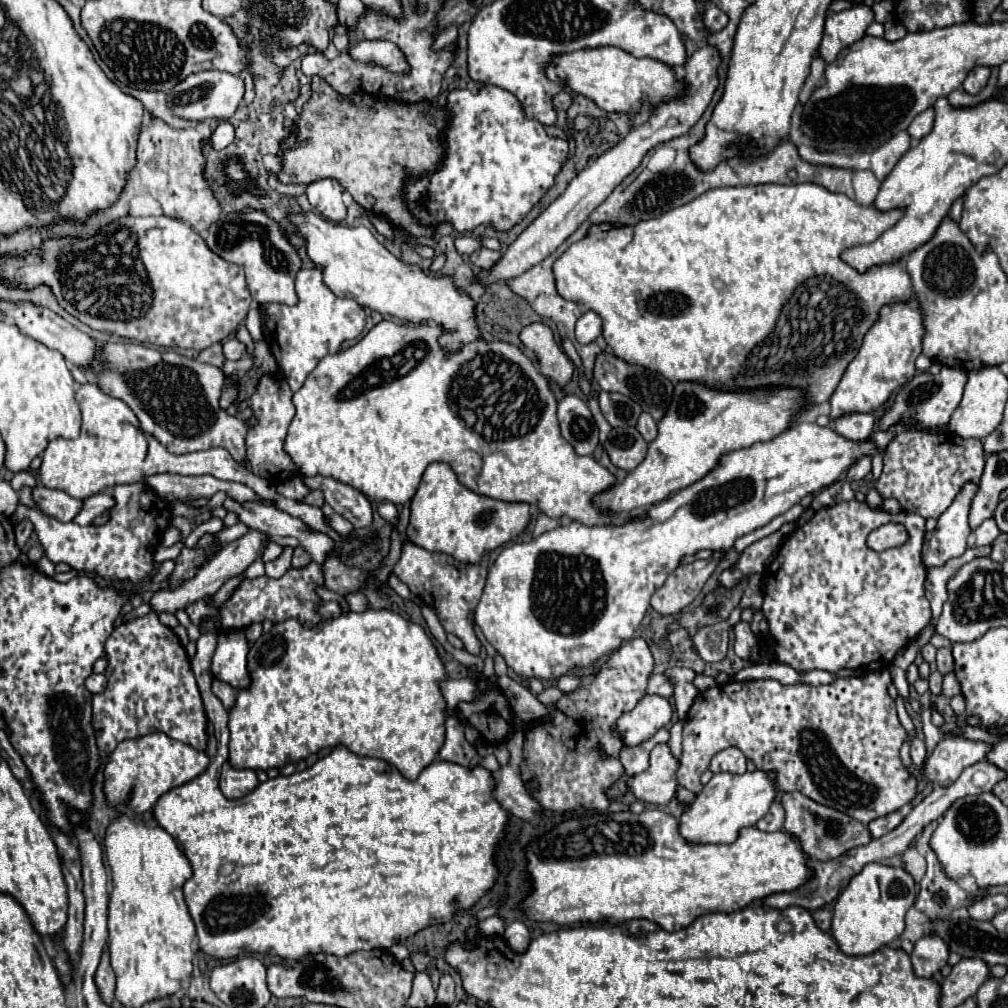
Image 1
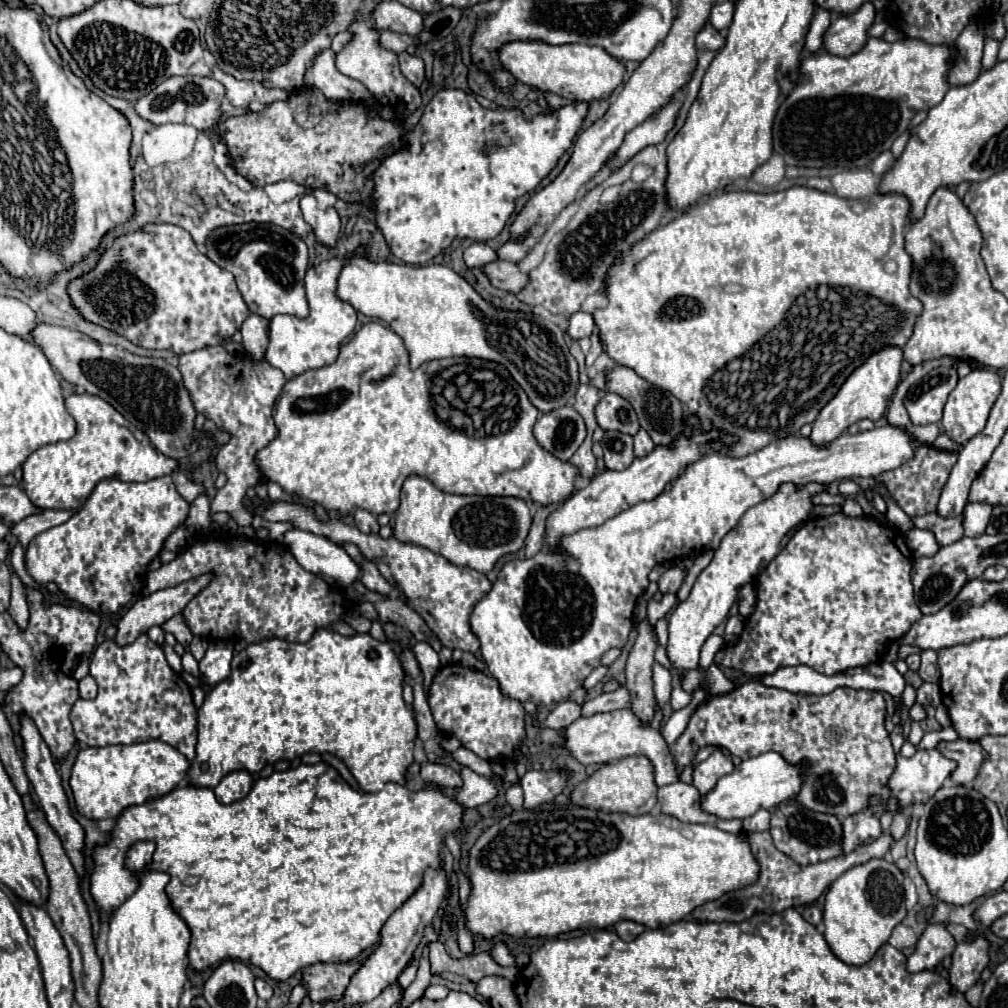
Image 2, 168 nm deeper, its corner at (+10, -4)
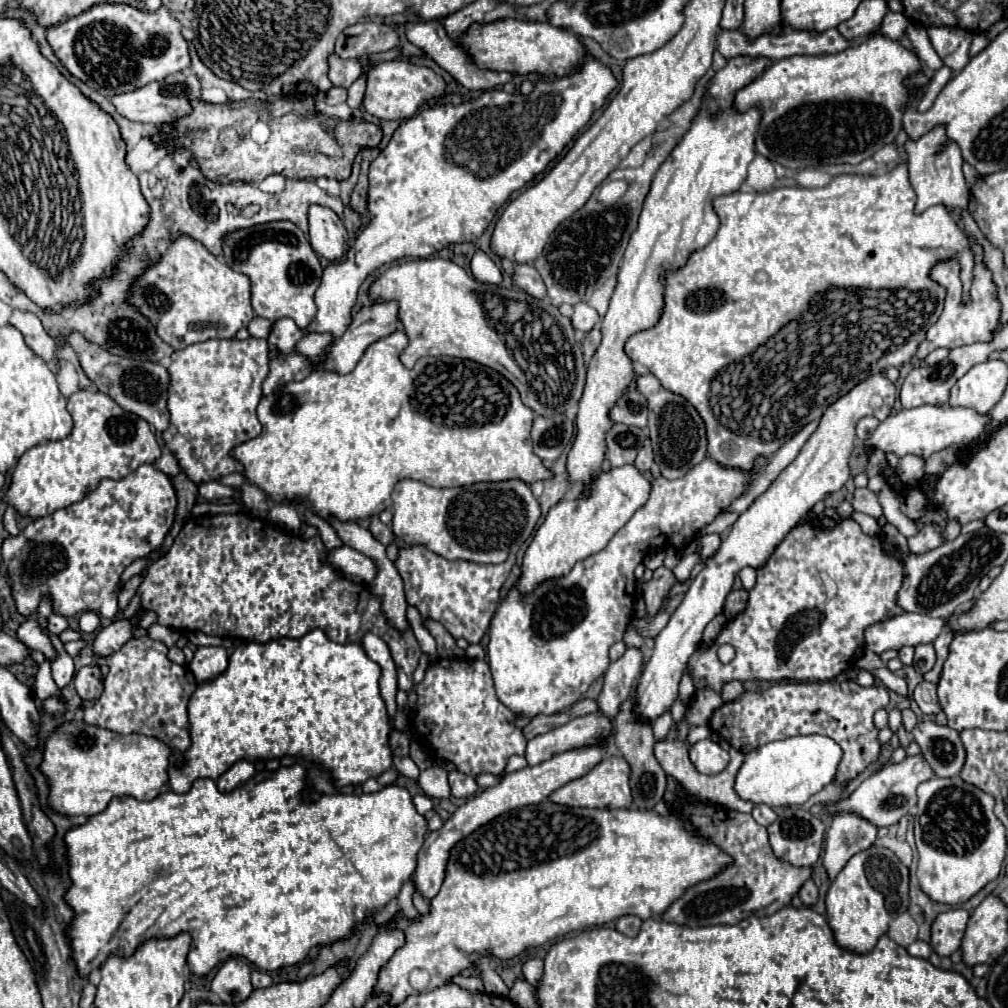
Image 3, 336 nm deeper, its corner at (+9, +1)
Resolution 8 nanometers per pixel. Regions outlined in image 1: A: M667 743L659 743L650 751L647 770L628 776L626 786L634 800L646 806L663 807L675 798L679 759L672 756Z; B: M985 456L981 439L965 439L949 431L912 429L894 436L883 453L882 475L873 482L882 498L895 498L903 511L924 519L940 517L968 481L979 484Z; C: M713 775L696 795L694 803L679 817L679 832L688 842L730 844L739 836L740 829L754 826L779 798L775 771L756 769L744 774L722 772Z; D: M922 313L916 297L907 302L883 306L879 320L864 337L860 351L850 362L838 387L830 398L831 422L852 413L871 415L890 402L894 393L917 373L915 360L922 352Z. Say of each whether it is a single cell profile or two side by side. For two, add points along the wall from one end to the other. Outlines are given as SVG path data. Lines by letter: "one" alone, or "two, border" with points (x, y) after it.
A: one
B: one
C: one
D: one

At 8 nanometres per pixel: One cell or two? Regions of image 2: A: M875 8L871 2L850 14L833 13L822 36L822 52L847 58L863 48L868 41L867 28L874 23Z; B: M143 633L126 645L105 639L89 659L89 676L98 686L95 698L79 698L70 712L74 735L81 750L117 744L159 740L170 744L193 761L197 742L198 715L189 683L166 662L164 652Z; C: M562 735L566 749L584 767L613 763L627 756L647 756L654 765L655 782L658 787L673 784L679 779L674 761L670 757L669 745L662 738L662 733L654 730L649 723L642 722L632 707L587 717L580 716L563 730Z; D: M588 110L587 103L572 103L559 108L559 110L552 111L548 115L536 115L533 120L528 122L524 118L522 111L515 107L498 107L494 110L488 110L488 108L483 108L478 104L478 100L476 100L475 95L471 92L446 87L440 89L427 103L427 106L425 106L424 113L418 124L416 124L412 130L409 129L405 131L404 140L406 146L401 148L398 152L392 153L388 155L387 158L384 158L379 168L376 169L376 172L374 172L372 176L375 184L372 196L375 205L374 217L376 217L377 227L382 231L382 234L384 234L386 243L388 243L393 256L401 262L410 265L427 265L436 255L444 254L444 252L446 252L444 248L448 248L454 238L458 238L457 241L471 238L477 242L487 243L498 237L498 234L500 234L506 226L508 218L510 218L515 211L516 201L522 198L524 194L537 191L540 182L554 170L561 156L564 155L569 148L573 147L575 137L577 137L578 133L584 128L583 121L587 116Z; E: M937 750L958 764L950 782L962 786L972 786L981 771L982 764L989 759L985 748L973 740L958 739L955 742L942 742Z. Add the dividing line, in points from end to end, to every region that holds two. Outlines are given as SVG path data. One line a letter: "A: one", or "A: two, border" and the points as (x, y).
A: one
B: one
C: one
D: one
E: one

